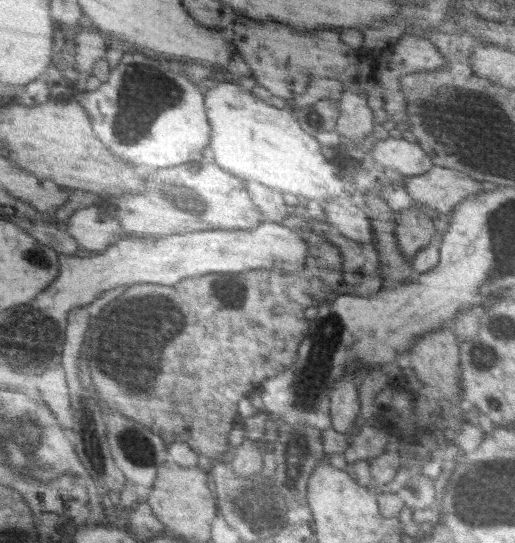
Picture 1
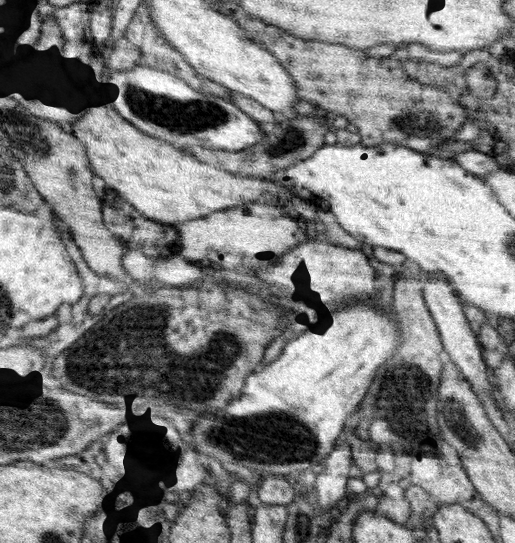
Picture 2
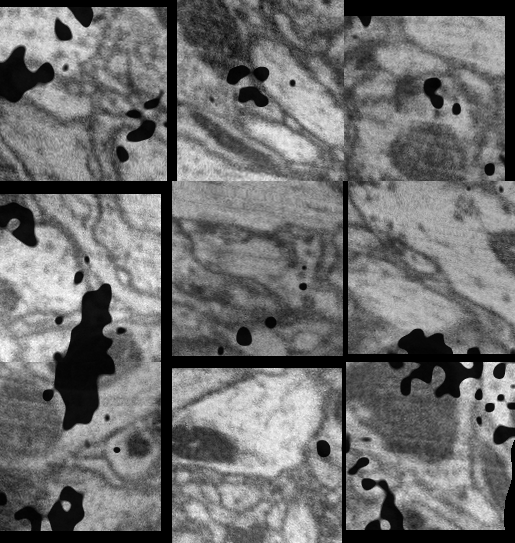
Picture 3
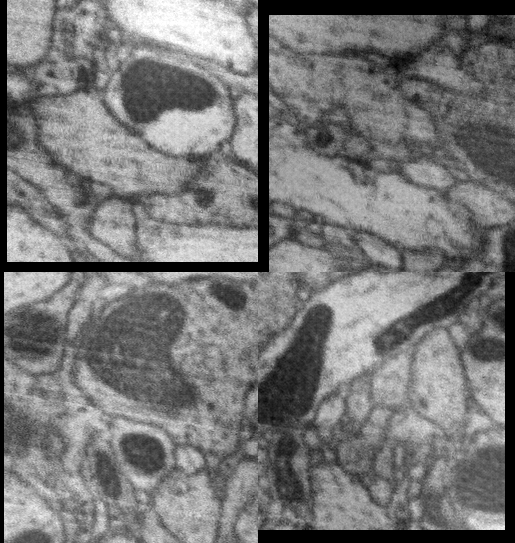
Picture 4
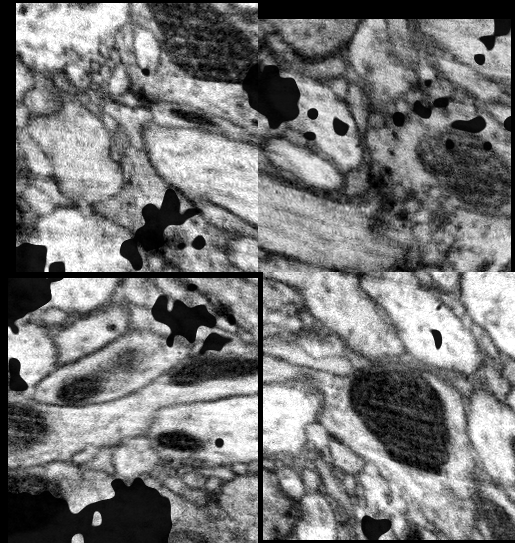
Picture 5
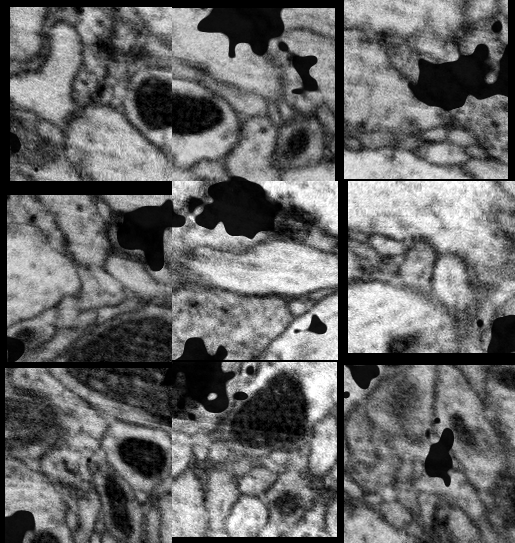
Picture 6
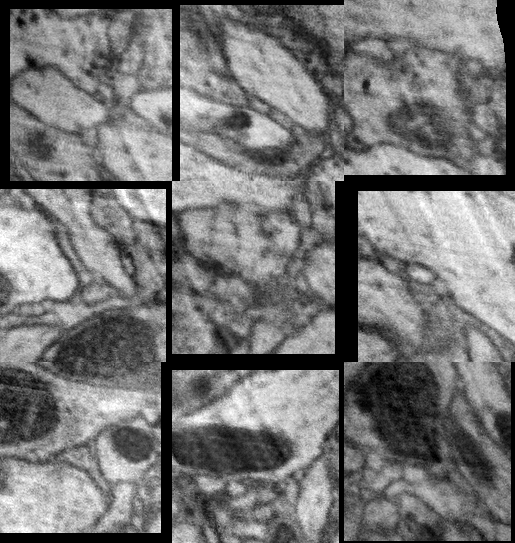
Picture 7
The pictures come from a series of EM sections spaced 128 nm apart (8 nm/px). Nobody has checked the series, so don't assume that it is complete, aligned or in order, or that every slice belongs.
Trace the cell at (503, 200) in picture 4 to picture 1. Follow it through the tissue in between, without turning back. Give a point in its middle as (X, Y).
(442, 189)

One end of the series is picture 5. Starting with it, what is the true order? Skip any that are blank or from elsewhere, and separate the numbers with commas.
5, 3, 7, 2, 6, 4, 1

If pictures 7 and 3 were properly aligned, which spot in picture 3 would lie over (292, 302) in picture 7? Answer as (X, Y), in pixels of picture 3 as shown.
(300, 308)

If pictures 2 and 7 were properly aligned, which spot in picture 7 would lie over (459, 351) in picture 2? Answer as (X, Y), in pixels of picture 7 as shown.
(466, 362)

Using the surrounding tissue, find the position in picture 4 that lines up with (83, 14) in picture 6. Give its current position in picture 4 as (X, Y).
(81, 5)

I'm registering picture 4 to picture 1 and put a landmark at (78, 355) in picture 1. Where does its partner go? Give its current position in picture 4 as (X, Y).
(82, 355)

